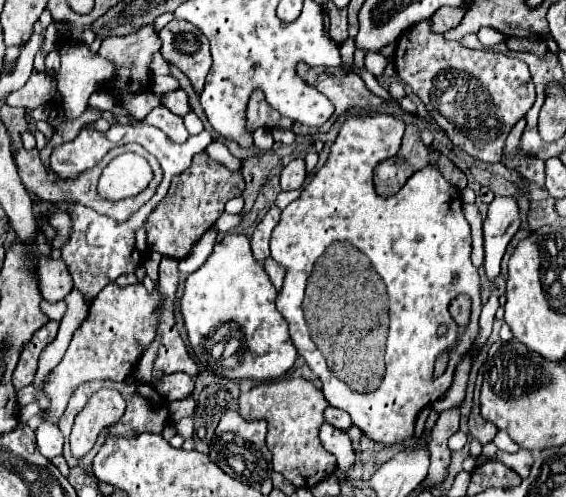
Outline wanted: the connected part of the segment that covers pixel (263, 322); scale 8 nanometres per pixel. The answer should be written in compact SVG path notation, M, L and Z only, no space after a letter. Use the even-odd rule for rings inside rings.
M225 234L221 242L213 246L207 262L185 280L181 314L185 318L185 328L195 358L211 372L225 378L251 378L263 382L283 376L295 364L297 350L291 342L285 318L275 308L275 298L277 290L261 262L253 258L249 238L245 234ZM231 318L243 326L245 336L241 352L233 358L233 364L215 368L215 360L205 352L205 340L217 330L219 322L231 322Z

